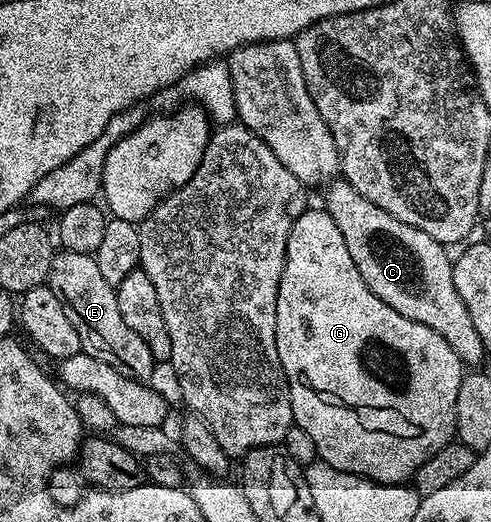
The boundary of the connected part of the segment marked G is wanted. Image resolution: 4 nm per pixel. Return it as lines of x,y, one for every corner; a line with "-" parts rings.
308,209
297,217
291,242
287,248
285,269
281,273
281,285
277,289
277,325
275,326
275,348
277,357
283,366
283,372
289,385
289,397
293,409
294,426
305,429
309,433
313,445
317,445
317,456
322,462
333,465
333,469
341,469
350,475
358,475
361,479
371,479
374,483
403,485
408,482
441,449
446,443
456,438
455,406
457,405
457,389
461,389
461,381
465,374
465,364
457,357
457,353
441,337
441,333
433,333
429,325
421,321
413,321
409,317
401,317
397,309
385,305
369,285
365,285
365,277
357,273
357,265
353,265
353,257
349,257
349,248
345,245
345,237
341,237
341,229
329,217
326,209

